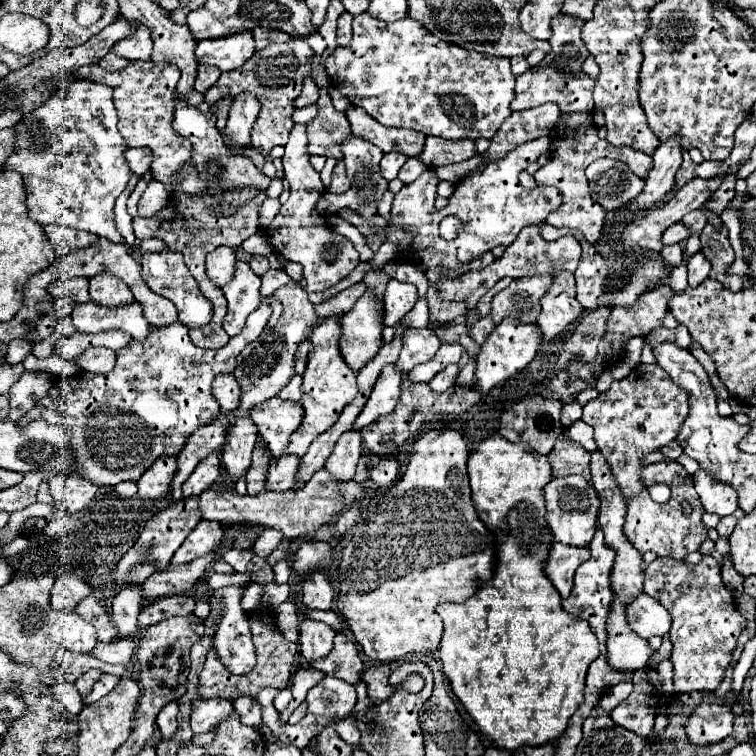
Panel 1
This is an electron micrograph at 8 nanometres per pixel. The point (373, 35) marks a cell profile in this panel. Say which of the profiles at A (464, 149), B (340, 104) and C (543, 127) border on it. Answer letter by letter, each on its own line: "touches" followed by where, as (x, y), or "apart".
A: touches (450, 139)
B: touches (341, 93)
C: touches (500, 126)

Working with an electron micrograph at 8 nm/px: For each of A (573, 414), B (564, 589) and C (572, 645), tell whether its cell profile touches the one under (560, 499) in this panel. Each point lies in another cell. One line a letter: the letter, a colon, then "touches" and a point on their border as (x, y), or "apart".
A: apart
B: touches (570, 544)
C: touches (545, 510)

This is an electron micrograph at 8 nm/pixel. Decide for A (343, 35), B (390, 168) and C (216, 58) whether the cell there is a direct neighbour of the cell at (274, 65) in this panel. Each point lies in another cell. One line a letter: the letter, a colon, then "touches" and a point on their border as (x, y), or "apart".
A: apart
B: apart
C: touches (240, 66)

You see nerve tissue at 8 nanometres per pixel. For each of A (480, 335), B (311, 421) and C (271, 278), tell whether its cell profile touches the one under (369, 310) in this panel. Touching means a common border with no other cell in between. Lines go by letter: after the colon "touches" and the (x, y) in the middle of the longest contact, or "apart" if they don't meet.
A: apart
B: touches (340, 349)
C: apart

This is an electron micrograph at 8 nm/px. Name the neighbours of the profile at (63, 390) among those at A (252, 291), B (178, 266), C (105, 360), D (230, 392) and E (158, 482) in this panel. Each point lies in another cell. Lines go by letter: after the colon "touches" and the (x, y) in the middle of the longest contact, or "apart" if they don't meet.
A: touches (246, 319)
B: touches (183, 324)
C: touches (102, 373)
D: touches (213, 393)
E: touches (150, 466)

